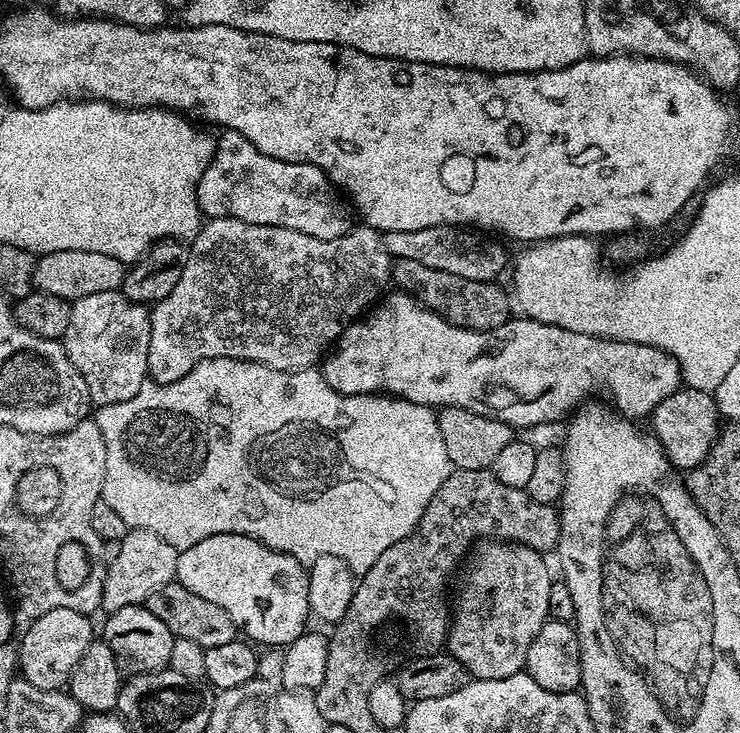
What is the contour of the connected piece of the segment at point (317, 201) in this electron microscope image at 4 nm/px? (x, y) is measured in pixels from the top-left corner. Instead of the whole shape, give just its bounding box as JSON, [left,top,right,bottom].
[196,130,350,240]

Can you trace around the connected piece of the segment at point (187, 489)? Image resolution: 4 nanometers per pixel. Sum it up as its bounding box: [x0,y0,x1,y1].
[94,356,454,574]

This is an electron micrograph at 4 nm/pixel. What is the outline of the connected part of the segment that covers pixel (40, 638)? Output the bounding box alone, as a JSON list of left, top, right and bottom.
[18,608,94,691]

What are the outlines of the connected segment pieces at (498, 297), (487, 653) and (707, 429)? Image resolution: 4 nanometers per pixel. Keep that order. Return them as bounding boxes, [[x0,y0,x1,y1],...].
[[391,259,514,332],[446,538,554,680],[650,386,722,470]]

